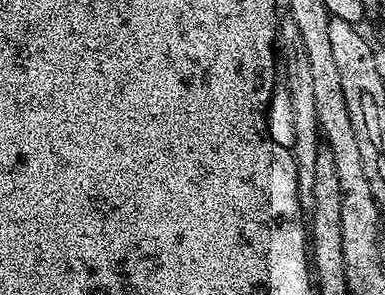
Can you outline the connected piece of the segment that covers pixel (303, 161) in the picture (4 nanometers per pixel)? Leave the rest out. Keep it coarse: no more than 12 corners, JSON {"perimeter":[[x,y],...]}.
{"perimeter":[[280,20],[277,49],[287,76],[299,203],[313,203],[321,134],[309,55],[297,23]]}

